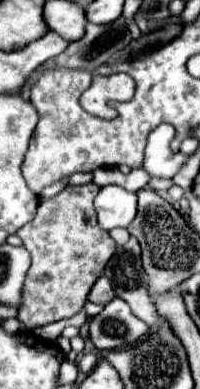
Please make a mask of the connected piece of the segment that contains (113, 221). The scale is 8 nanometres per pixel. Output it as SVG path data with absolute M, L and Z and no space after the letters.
M118 185L102 187L94 205L98 213L98 225L106 231L114 227L128 227L136 217L136 193L130 193Z

